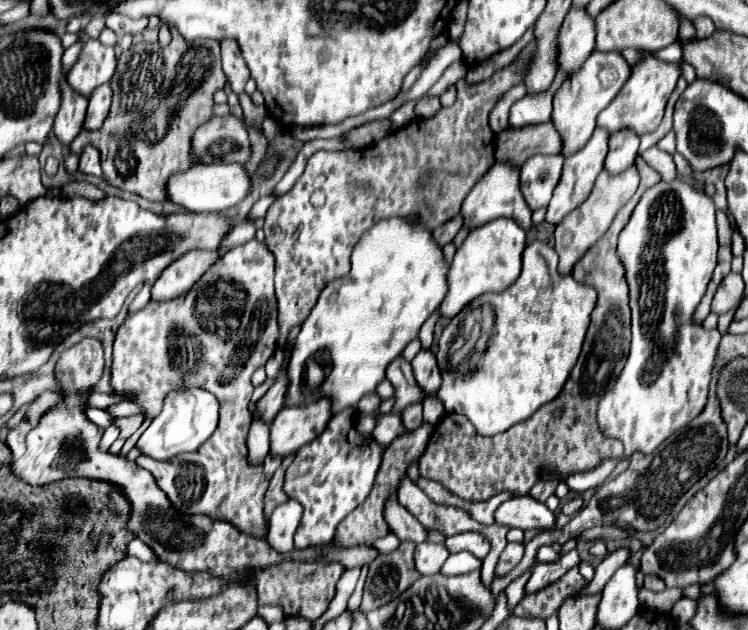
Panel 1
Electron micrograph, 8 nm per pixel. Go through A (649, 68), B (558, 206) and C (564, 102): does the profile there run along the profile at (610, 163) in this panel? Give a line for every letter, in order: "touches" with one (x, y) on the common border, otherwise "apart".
A: touches (626, 129)
B: touches (607, 151)
C: apart

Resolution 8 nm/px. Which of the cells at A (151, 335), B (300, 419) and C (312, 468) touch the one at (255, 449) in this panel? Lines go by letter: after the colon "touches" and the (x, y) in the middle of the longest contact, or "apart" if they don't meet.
A: touches (247, 448)
B: touches (269, 438)
C: apart

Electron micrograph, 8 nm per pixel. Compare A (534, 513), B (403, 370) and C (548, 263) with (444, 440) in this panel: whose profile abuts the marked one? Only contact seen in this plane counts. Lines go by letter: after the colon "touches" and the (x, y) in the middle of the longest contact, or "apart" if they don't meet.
A: touches (519, 494)
B: apart
C: touches (563, 384)

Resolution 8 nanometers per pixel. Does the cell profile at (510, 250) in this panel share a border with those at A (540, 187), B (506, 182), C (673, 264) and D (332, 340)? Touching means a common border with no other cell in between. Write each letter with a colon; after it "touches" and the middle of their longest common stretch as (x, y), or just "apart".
A: apart
B: touches (500, 217)
C: apart
D: touches (447, 286)

